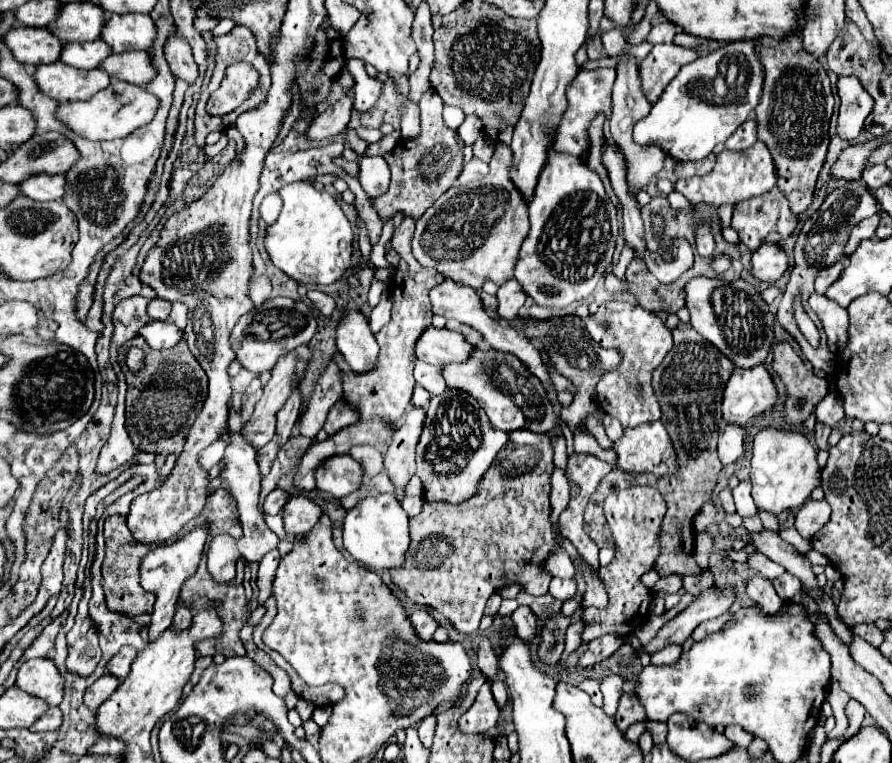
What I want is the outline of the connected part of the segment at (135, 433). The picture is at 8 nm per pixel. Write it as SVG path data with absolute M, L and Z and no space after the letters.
M185 340L171 350L147 352L147 366L137 374L139 384L127 384L127 410L125 428L137 450L155 454L179 454L183 450L185 434L199 414L205 392L207 376Z

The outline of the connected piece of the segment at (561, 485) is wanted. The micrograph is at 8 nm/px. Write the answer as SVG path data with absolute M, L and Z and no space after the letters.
M554 468L553 476L551 476L551 506L553 506L553 512L551 512L551 526L555 526L555 532L559 532L559 514L567 508L569 504L569 484L567 484L567 478L565 478L565 472L561 468Z

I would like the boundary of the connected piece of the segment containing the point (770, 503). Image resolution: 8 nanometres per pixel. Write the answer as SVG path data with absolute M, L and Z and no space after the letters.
M763 428L753 440L751 458L751 480L753 480L753 500L757 510L771 512L779 516L785 510L799 508L809 498L811 490L821 484L821 474L817 468L817 452L799 430L775 430Z

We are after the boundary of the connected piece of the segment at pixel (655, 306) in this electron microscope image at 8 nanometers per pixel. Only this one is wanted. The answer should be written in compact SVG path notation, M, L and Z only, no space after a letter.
M695 256L693 268L683 273L673 284L661 284L657 278L653 278L643 260L633 260L627 266L629 292L637 298L639 306L649 312L677 312L685 306L685 284L695 276L707 274L713 274L713 270L709 268L709 258L701 256Z

